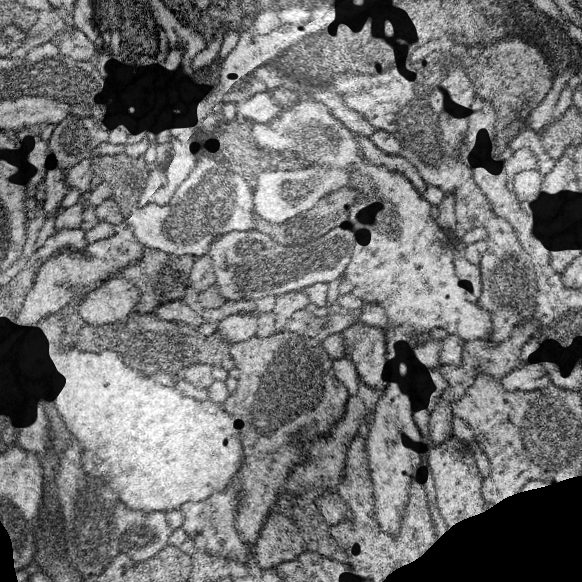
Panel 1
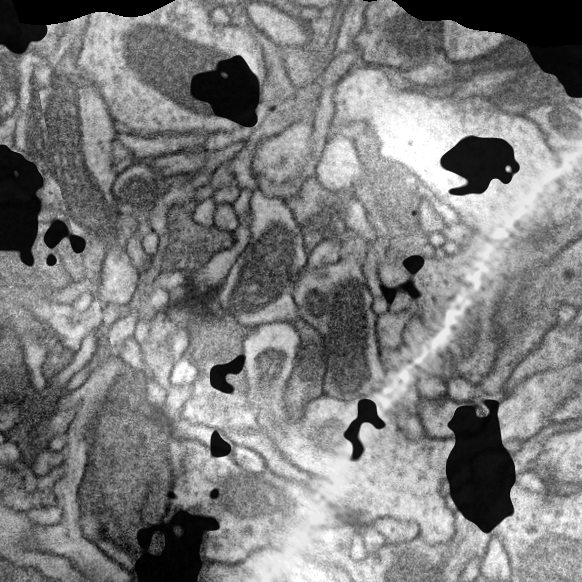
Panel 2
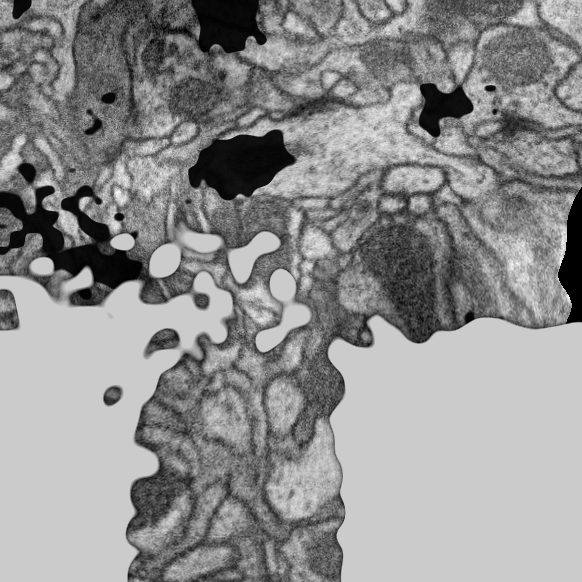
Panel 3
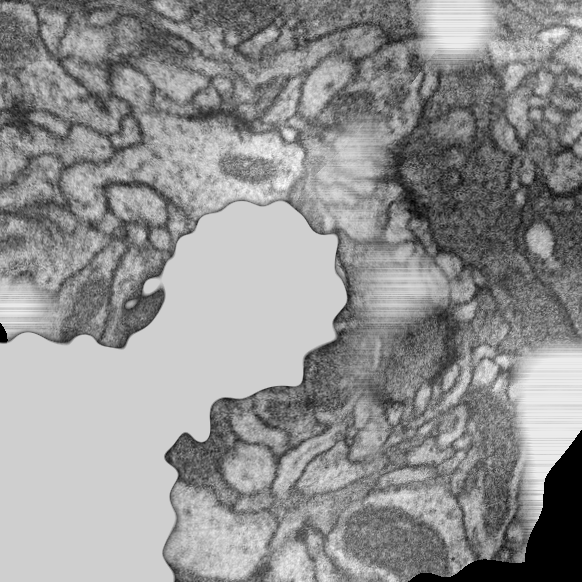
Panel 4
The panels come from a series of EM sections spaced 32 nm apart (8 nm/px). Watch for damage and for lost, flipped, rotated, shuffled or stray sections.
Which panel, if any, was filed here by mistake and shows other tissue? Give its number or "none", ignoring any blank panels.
none

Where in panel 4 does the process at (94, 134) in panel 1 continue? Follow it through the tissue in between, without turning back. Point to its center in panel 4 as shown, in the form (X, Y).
(450, 428)

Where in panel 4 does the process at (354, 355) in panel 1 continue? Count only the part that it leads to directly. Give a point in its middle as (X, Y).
(146, 205)

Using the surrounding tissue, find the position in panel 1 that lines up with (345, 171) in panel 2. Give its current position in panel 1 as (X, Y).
(121, 308)

